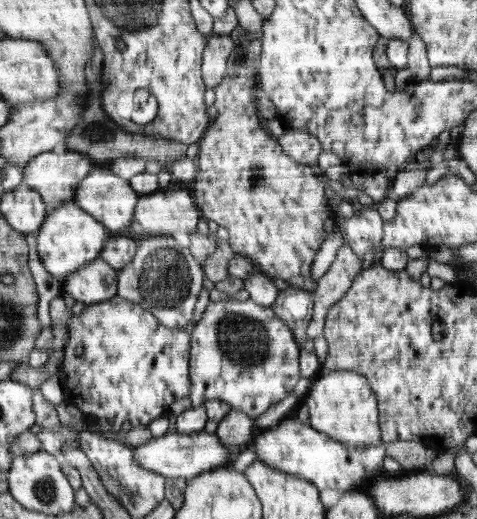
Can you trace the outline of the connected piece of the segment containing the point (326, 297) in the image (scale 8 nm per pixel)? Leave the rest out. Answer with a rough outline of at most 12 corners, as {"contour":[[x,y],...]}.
{"contour":[[347,242],[317,282],[308,340],[323,335],[327,310],[361,272]]}

